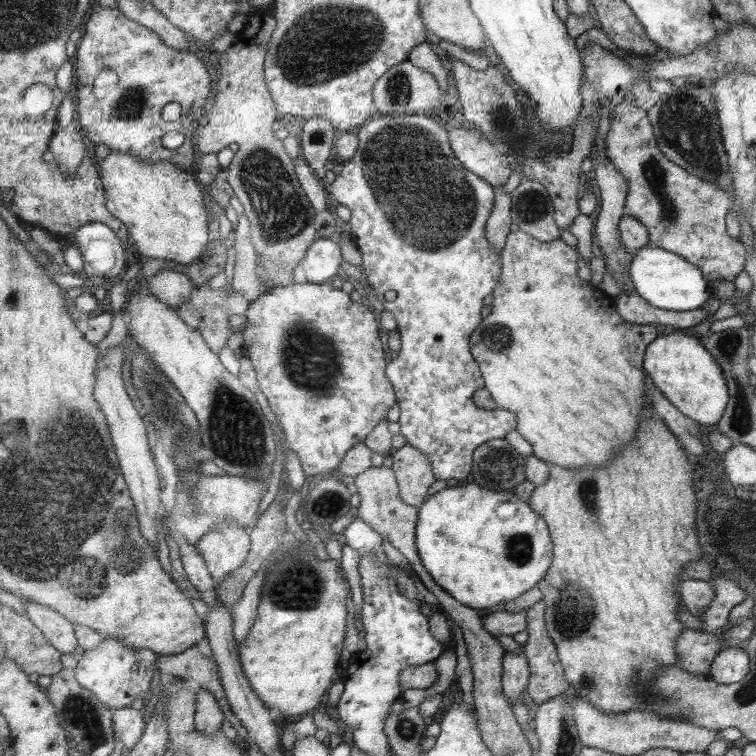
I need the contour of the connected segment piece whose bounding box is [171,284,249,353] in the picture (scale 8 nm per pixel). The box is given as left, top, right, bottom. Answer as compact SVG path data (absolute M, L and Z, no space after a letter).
M203 284L197 287L193 286L189 299L181 303L179 307L171 309L175 310L185 323L200 331L207 345L218 353L225 346L227 336L231 333L227 318L233 316L233 314L245 314L245 310L248 309L248 303L240 293L236 293L233 290L231 293L226 294L221 289L213 290Z

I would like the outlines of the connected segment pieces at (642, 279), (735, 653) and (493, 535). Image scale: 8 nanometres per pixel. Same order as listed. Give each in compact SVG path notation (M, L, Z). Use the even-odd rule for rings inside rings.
M643 246L634 251L629 265L629 276L634 291L647 304L661 310L685 312L699 309L713 293L709 282L696 265L661 247Z
M739 647L723 648L709 668L709 679L716 685L733 685L743 679L749 671L747 652Z
M473 482L465 486L444 487L419 506L415 522L415 548L431 579L456 602L475 610L509 602L528 593L544 578L552 563L552 539L544 518L514 492L485 489ZM501 502L513 502L515 514L504 519L497 517L495 507Z

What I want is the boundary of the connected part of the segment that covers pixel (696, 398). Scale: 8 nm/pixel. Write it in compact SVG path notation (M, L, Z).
M681 332L657 335L645 350L643 370L661 394L697 425L715 424L724 416L725 404L728 404L727 380L720 365L707 348L699 344L697 337Z

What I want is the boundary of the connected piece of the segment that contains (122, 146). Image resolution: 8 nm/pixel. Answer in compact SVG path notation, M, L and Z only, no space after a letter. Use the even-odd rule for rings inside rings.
M95 3L89 12L89 18L85 20L84 35L76 42L75 61L73 68L77 75L75 82L75 122L83 129L89 142L96 145L105 145L110 151L133 155L137 161L144 163L156 163L157 161L171 161L185 170L187 174L193 174L193 148L191 148L191 134L193 130L200 128L203 123L203 106L209 96L209 76L205 65L199 62L187 49L181 51L173 49L159 39L157 34L149 29L129 20L116 6L113 8L101 7ZM101 70L111 70L117 76L119 84L111 84L111 88L105 88L105 98L97 98L93 92L95 76ZM167 103L177 103L181 107L181 116L174 122L164 122L161 118L161 109ZM176 130L183 134L183 144L175 150L166 150L160 145L162 136L166 132Z

